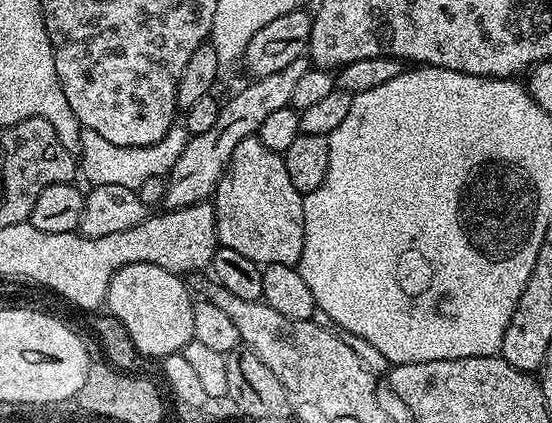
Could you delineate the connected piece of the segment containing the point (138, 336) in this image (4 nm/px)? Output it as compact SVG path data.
M151 263L128 265L111 279L105 296L108 312L127 327L127 335L131 335L137 350L147 359L182 352L185 344L193 340L195 301L189 298L189 289L181 281L184 280L178 274Z

